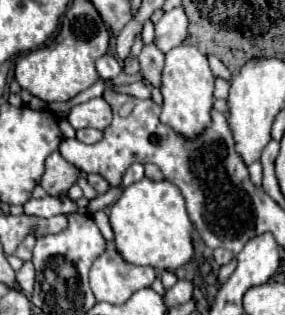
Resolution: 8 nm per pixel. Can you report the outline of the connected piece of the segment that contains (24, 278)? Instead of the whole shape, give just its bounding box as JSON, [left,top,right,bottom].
[16,262,34,296]

